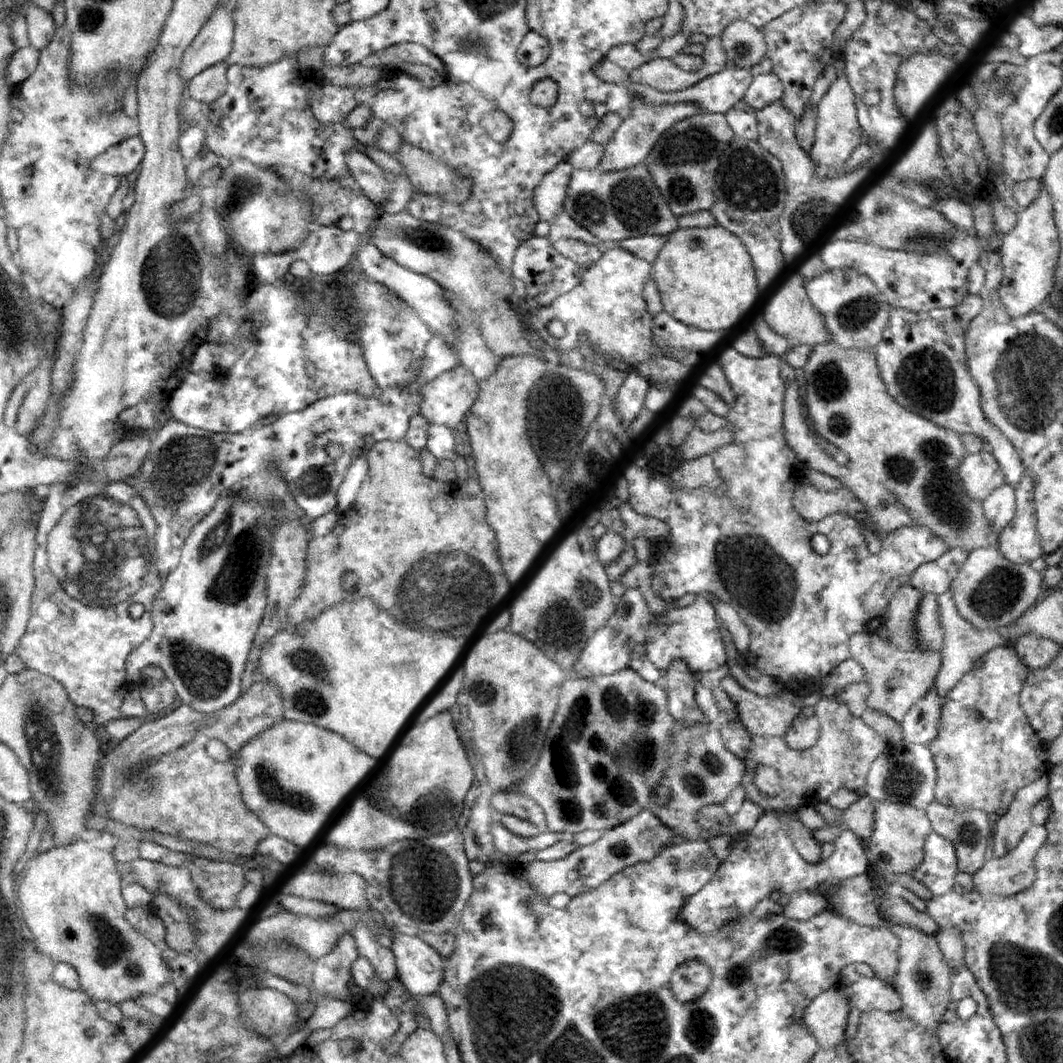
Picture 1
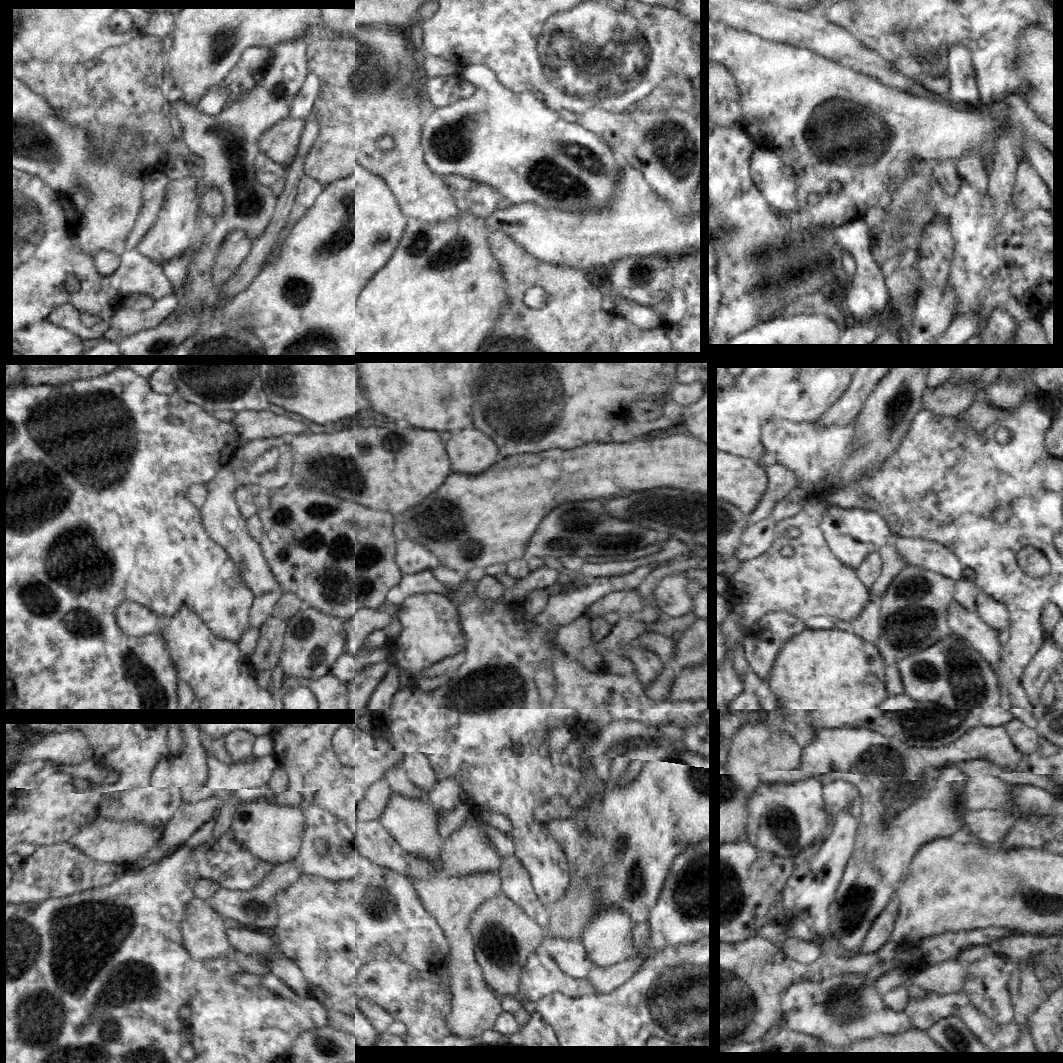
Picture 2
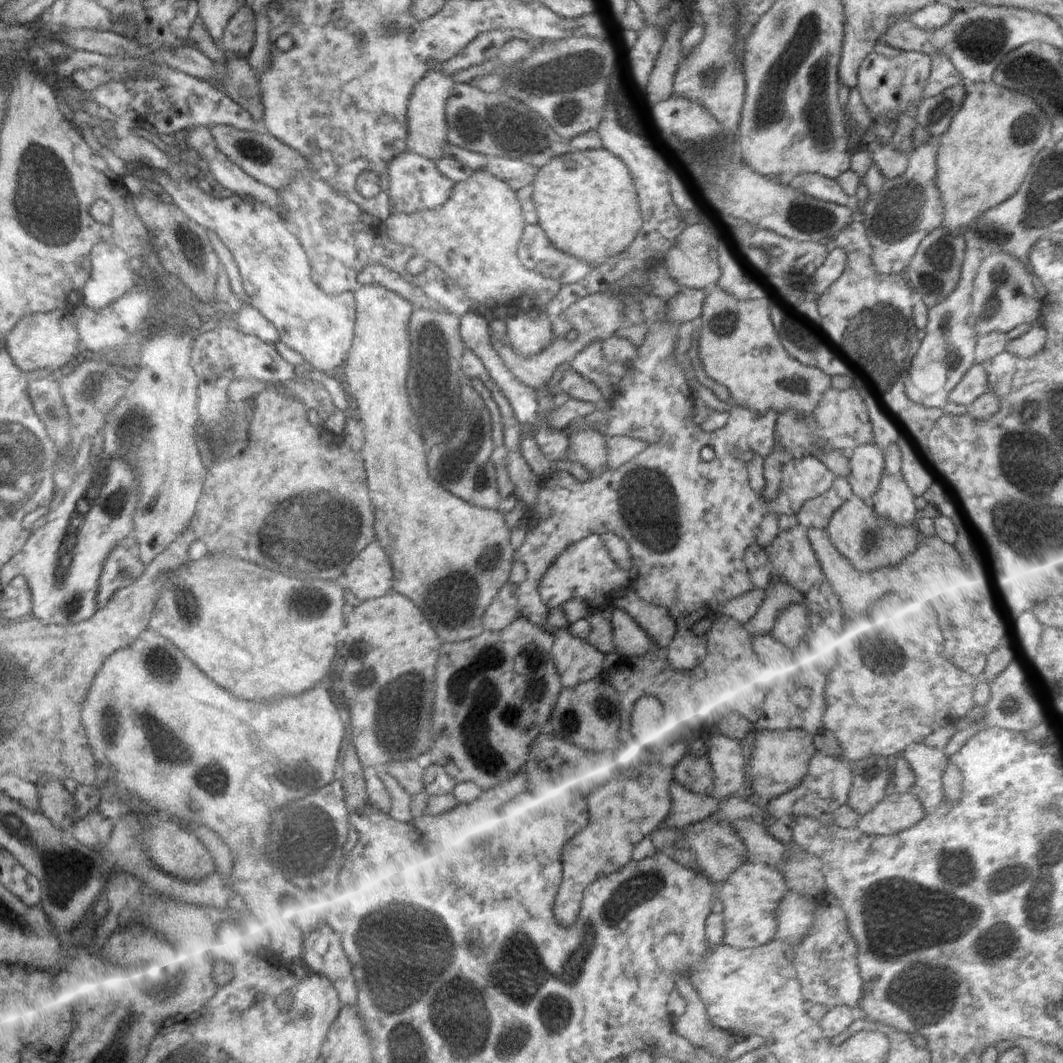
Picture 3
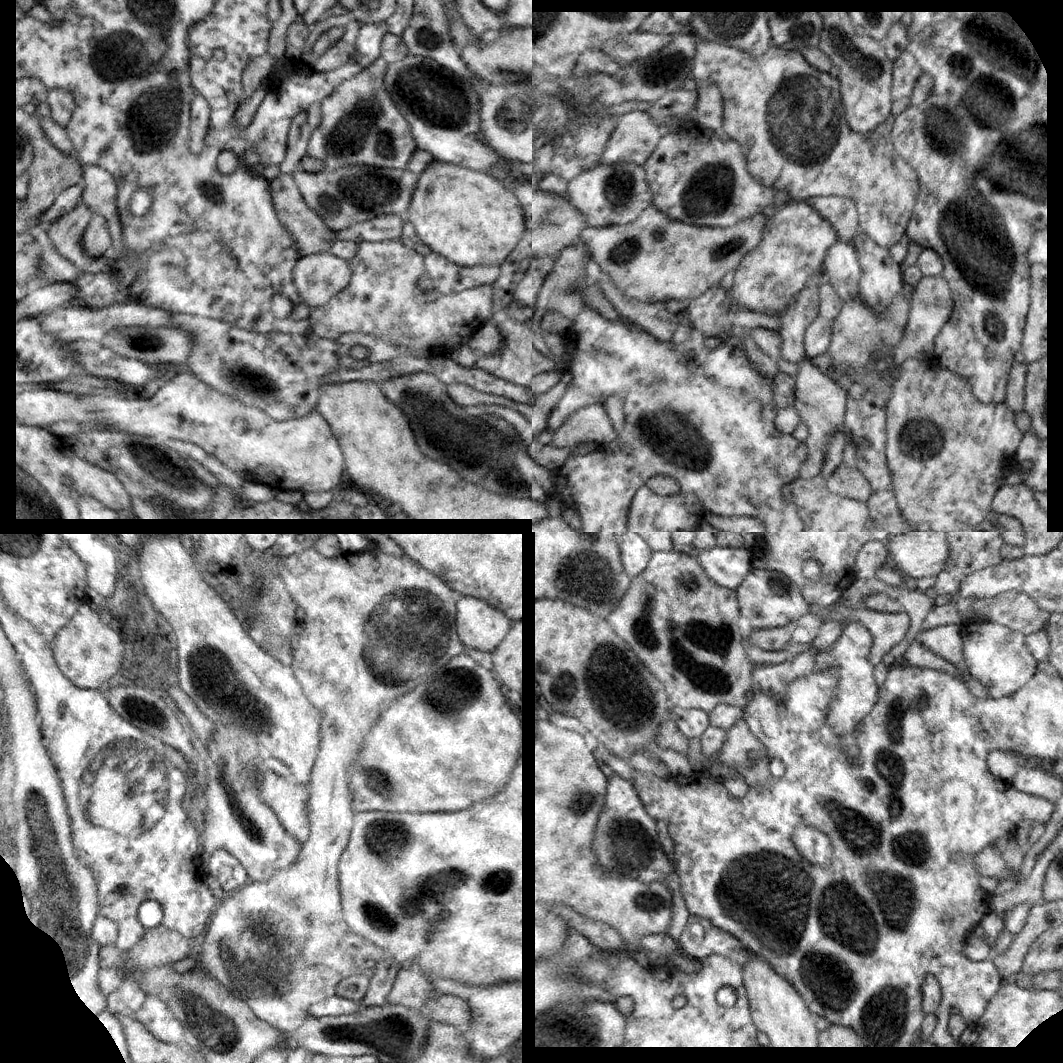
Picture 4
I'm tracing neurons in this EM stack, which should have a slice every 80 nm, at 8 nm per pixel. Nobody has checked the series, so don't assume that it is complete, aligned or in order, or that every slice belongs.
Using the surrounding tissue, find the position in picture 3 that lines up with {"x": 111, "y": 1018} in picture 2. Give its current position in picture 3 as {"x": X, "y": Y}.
{"x": 997, "y": 878}

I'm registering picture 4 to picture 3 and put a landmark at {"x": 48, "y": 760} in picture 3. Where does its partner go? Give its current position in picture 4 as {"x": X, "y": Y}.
{"x": 336, "y": 968}

